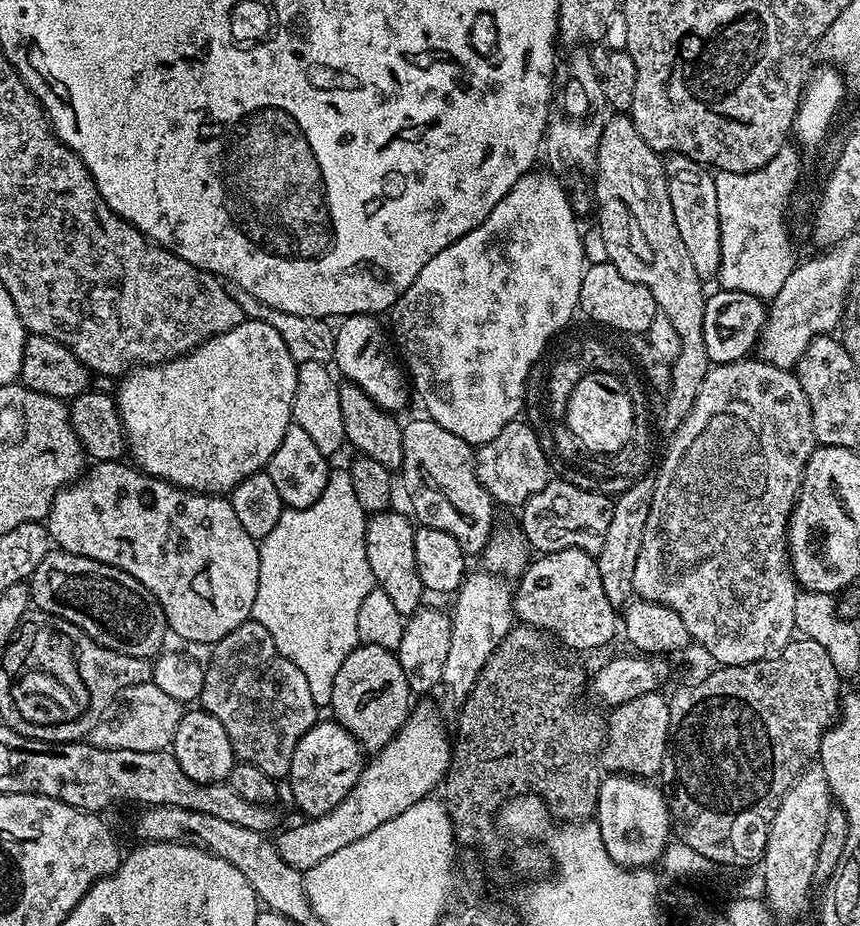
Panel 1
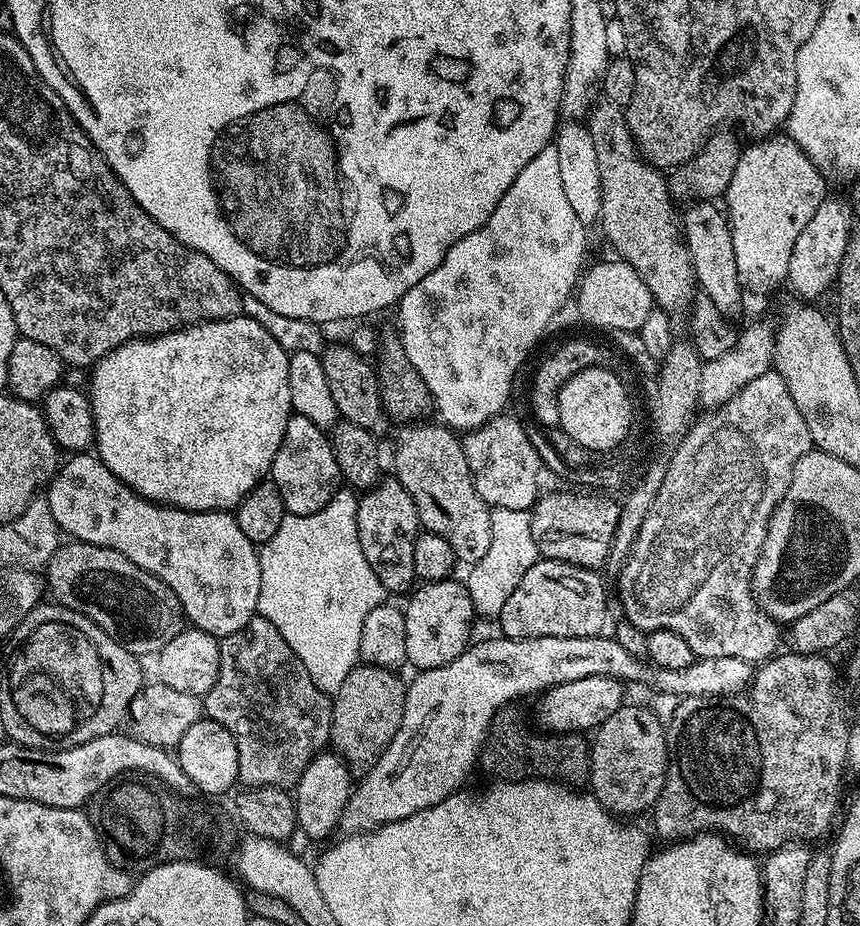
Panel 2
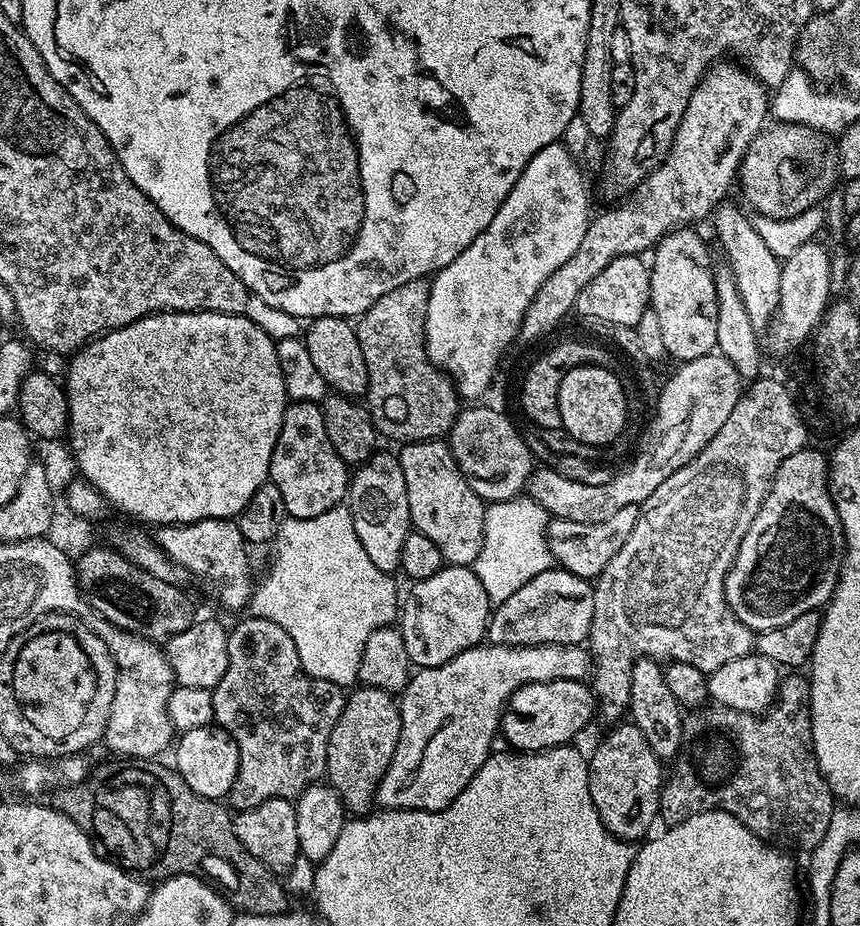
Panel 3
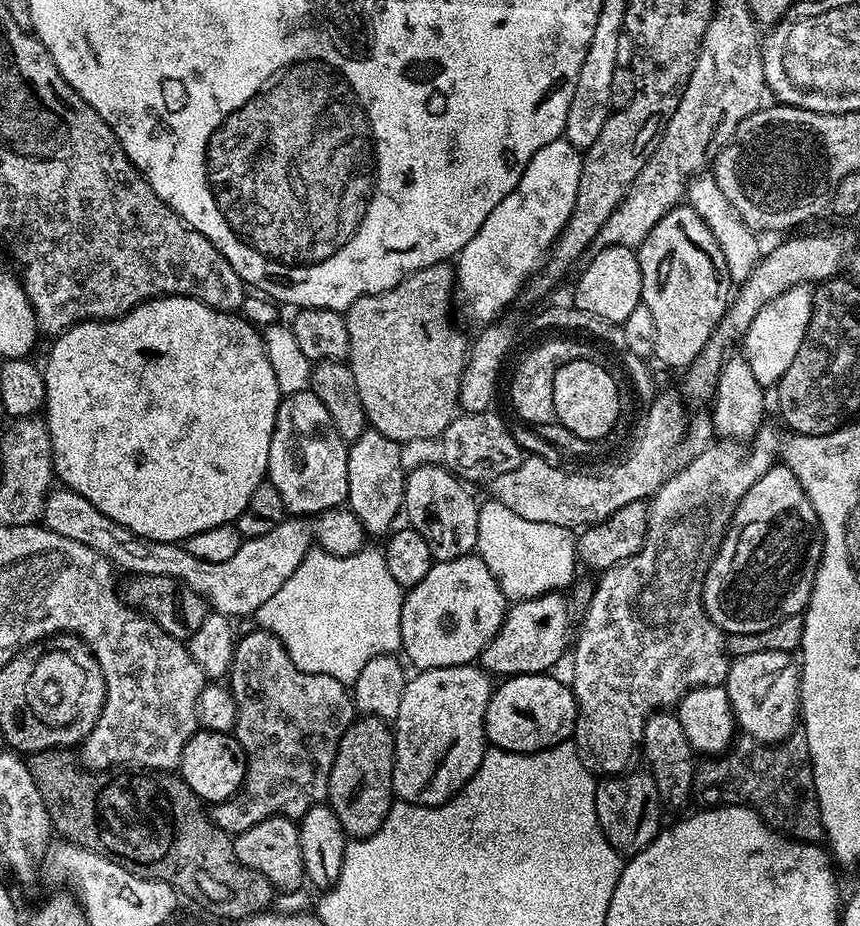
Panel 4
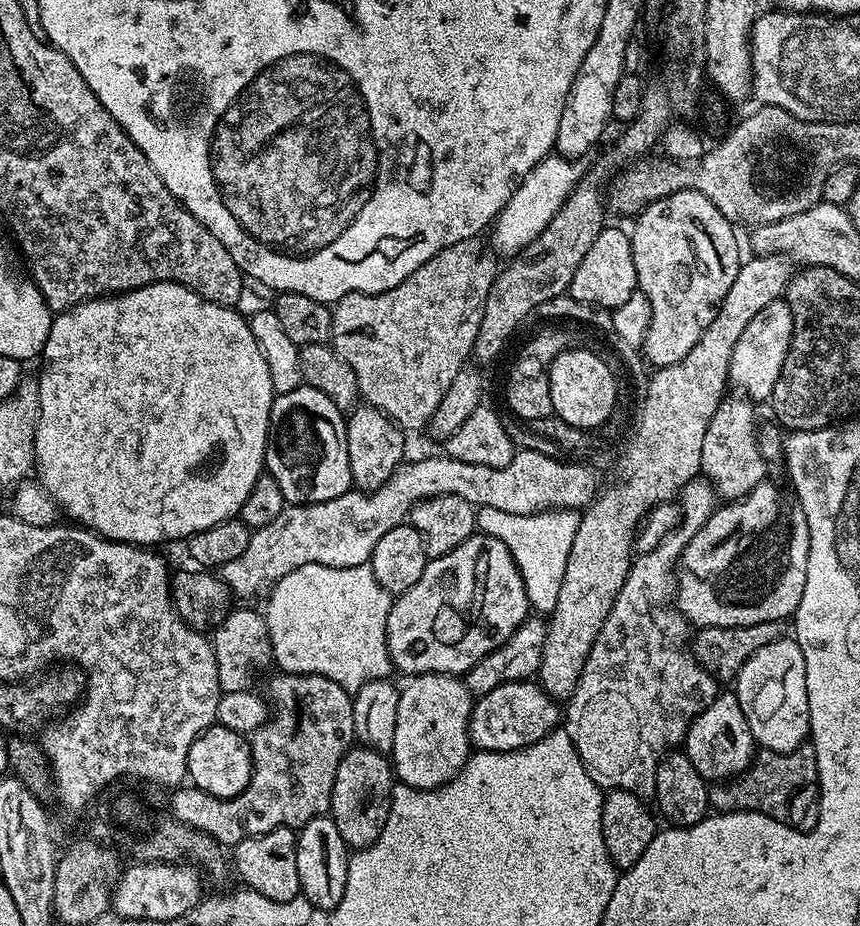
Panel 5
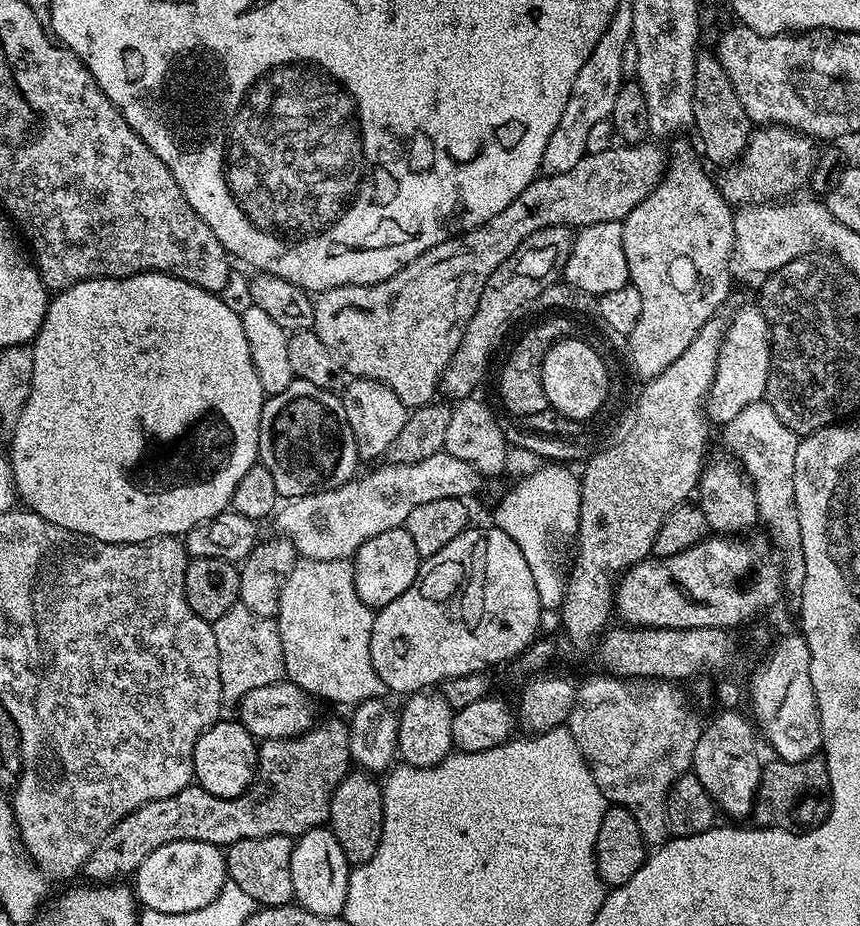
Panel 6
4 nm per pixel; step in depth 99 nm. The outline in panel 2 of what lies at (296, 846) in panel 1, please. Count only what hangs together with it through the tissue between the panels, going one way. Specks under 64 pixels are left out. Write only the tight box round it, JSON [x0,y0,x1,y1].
[338,634,754,833]

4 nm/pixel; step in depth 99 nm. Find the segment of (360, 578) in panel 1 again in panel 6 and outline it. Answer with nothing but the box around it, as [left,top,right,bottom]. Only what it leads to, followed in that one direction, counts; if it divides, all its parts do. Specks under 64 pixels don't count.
[274,559,385,705]

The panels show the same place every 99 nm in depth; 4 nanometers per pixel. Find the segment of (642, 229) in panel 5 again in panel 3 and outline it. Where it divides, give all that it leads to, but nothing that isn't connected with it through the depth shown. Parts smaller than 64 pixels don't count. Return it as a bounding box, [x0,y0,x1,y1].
[650,226,718,362]

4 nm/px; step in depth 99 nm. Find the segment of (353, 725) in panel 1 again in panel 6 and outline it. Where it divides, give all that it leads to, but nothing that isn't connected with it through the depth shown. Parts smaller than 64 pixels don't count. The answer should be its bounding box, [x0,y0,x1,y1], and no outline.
[328,770,384,865]

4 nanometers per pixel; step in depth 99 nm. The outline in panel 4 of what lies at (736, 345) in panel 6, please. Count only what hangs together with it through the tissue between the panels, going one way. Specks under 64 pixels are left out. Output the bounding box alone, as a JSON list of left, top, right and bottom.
[742,284,813,390]

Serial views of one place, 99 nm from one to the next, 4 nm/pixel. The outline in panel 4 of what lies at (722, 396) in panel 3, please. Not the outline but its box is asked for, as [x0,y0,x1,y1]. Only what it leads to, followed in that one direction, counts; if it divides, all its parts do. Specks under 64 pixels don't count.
[491,391,690,530]

